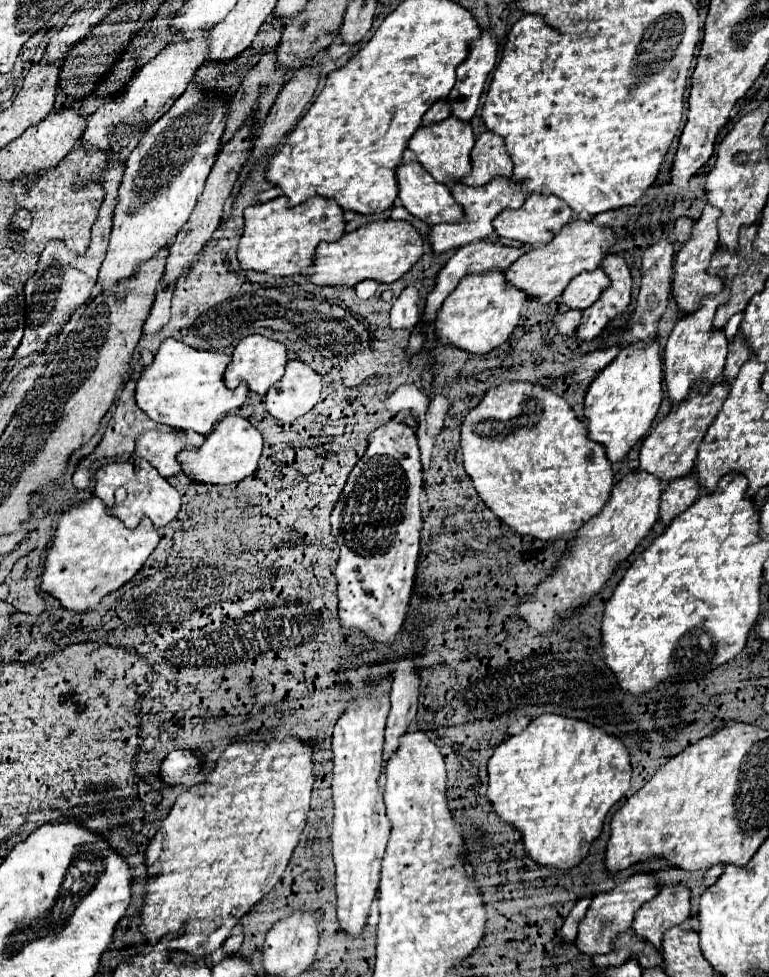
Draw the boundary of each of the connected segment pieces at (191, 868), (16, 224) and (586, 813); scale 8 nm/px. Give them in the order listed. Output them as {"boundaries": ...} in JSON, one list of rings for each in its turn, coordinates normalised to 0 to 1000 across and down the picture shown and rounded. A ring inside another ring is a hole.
{"boundaries":[[[[372,754],[367,758],[307,756],[283,775],[278,789],[265,801],[250,803],[231,814],[221,834],[211,840],[211,849],[190,869],[195,902],[190,908],[182,951],[192,965],[226,957],[229,961],[221,963],[221,971],[244,973],[260,980],[273,977],[299,959],[309,941],[354,912],[372,892],[390,853],[398,846],[403,812],[411,801],[406,773],[406,760],[395,760],[385,754]],[[237,945],[242,945],[239,955],[234,955]]],[[[21,216],[21,222],[16,222],[13,238],[16,234],[34,234],[39,230],[39,218],[36,216]]],[[[705,730],[687,744],[653,758],[635,779],[635,820],[642,824],[653,840],[679,851],[684,873],[702,885],[739,889],[754,883],[767,863],[780,855],[785,836],[798,822],[819,808],[819,771],[806,754],[785,750],[785,746],[723,730]]]]}

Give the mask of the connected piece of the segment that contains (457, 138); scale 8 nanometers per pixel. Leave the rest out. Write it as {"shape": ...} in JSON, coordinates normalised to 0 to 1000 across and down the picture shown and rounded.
{"shape":[[[583,120],[572,126],[546,130],[536,142],[531,144],[531,153],[538,157],[538,161],[549,167],[549,171],[570,185],[577,189],[590,189],[598,187],[601,181],[606,181],[609,175],[614,175],[614,165],[611,165],[611,155],[616,150],[616,136],[611,126],[598,124],[593,120]]]}

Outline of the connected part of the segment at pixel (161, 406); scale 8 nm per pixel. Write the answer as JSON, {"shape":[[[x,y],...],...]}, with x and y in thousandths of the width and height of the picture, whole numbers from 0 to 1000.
{"shape":[[[216,347],[200,363],[200,369],[187,376],[179,388],[177,412],[203,433],[270,445],[289,427],[304,423],[322,406],[322,394],[312,392],[307,398],[296,398],[291,394],[291,380],[296,372],[299,363],[257,359],[239,353],[237,349]]]}

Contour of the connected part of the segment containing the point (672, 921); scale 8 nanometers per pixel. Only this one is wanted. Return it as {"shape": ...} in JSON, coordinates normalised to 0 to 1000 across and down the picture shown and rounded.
{"shape":[[[863,906],[850,920],[837,924],[824,939],[824,955],[858,971],[866,951],[887,947],[897,939],[897,910],[889,906]]]}

